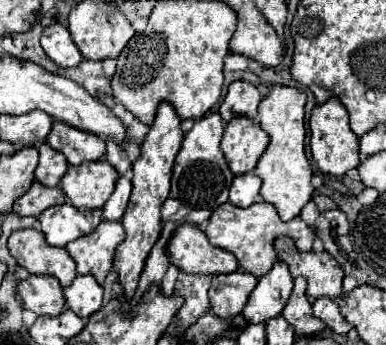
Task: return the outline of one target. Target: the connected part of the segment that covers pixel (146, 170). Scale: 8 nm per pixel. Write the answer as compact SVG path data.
M161 103L161 107L157 109L155 123L151 125L151 131L147 133L145 141L141 143L141 153L139 153L137 161L133 163L133 193L131 193L129 205L121 217L121 223L125 227L127 237L115 249L115 259L113 259L113 271L117 273L117 279L123 285L123 293L125 293L127 301L133 297L137 283L139 283L139 275L141 275L143 265L145 265L145 259L147 259L151 247L155 245L155 241L159 239L159 233L163 229L161 205L169 197L173 161L175 161L175 155L183 143L183 131L179 125L181 125L181 119L173 111L173 107L169 107L167 103Z

